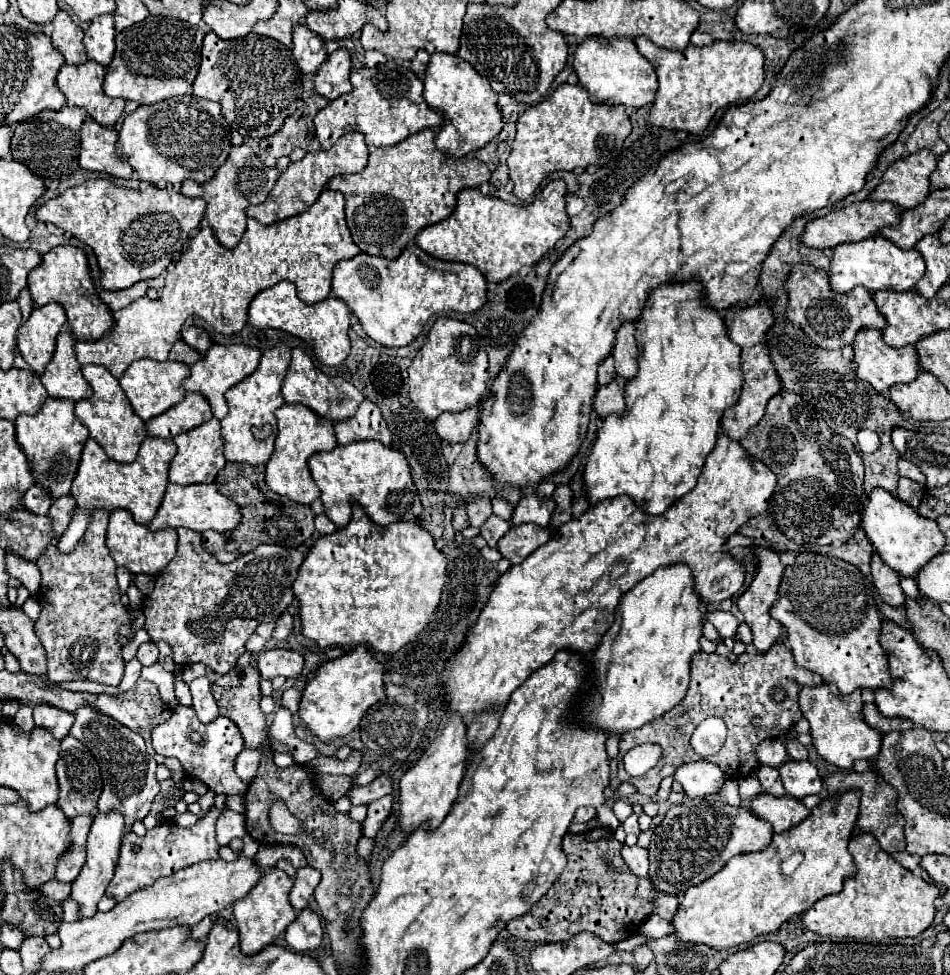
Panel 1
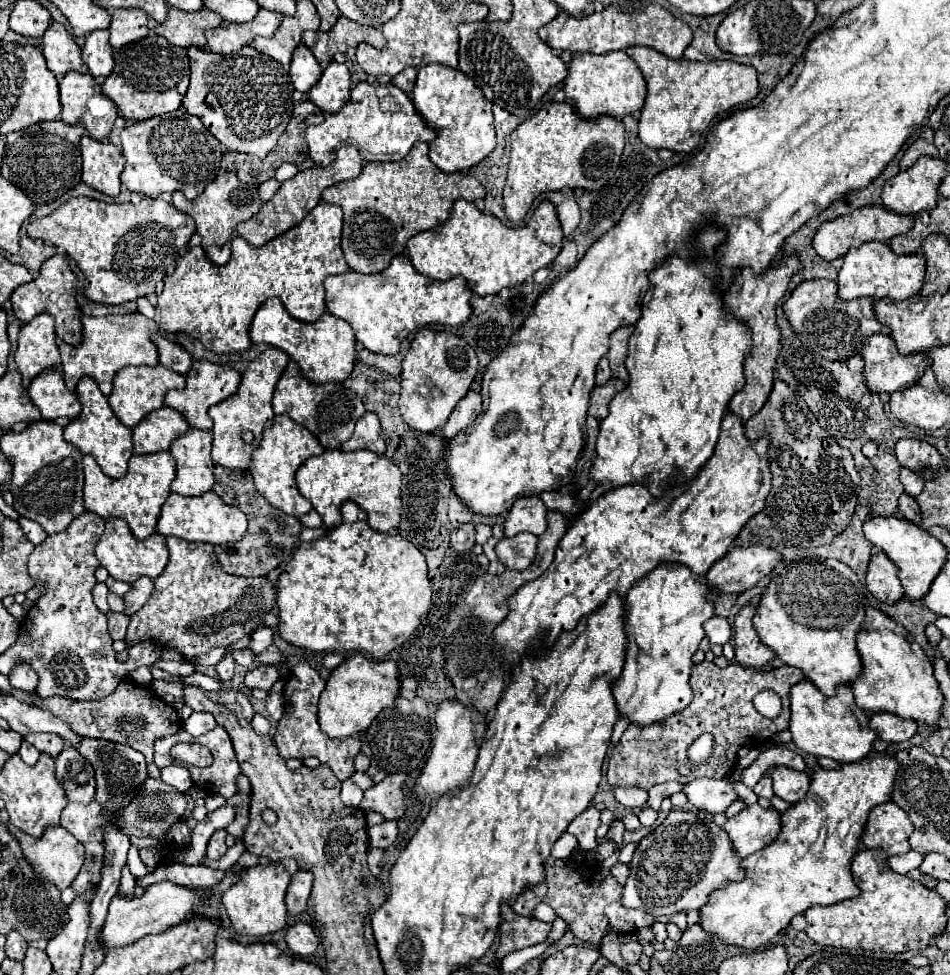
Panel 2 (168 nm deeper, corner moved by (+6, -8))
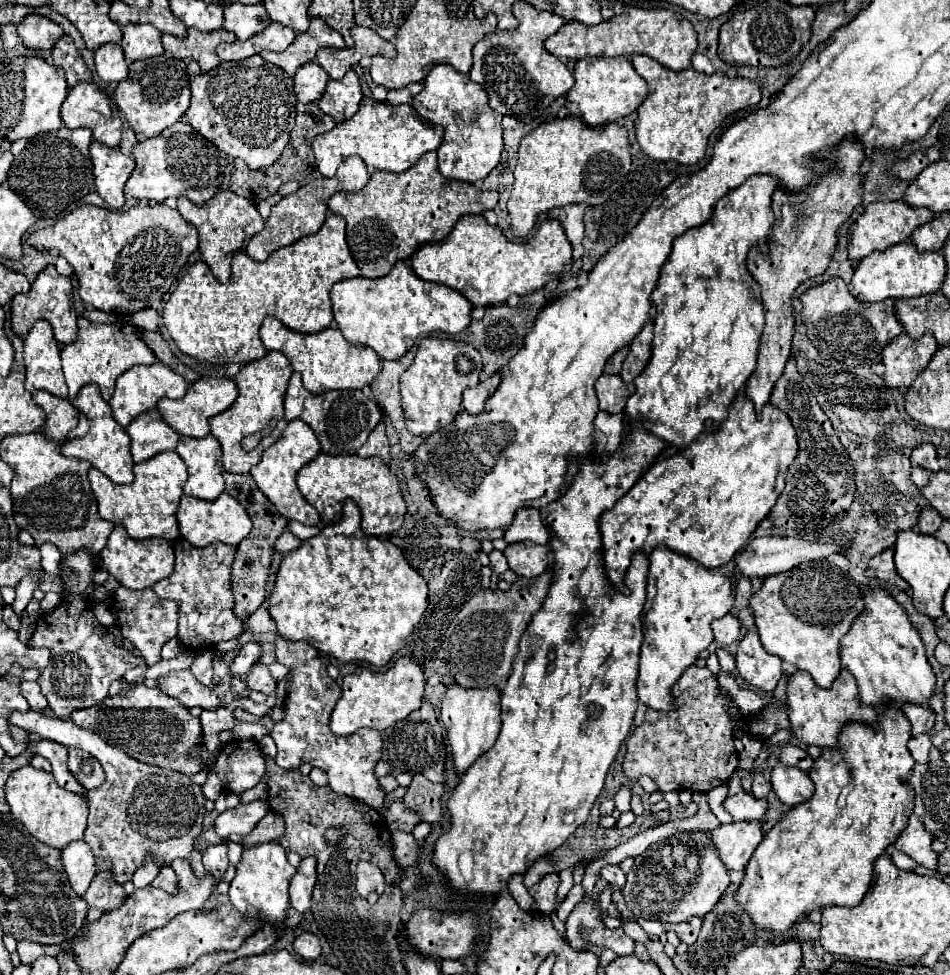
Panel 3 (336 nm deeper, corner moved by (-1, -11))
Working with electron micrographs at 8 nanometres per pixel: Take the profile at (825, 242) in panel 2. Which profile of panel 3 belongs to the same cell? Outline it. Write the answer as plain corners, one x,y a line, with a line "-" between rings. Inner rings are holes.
884,200
868,204
864,214
858,216
858,220
852,224
852,260
862,260
864,256
872,254
874,250
886,250
890,246
896,246
910,238
914,228
918,228
924,222
930,222
934,218
934,212
928,208
910,208
902,200

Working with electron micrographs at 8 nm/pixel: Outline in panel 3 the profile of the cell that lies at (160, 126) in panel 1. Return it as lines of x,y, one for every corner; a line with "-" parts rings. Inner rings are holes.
176,122
156,138
138,142
132,148
132,154
136,160
136,168
128,178
124,192
136,200
164,202
170,196
186,196
194,204
204,204
220,190
224,180
226,154
218,150
212,142
204,140
184,122

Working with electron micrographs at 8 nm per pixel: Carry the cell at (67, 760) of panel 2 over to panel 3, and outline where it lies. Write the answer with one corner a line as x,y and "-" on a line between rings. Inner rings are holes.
82,748
68,750
68,768
86,790
98,788
104,780
104,772
98,760
94,760
94,756
88,752
82,752

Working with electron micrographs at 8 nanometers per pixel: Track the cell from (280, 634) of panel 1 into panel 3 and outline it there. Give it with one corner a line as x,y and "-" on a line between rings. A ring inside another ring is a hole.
256,642
244,644
244,646
238,650
234,662
230,664
230,674
232,674
232,676
242,676
242,674
246,674
246,672
252,668
252,664
258,662
260,652
262,652
262,648
260,648

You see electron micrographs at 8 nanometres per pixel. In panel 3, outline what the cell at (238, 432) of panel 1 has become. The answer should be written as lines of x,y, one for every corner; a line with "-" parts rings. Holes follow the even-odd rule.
268,352
264,358
242,366
242,370
234,376
234,382
238,386
238,398
228,410
210,418
210,434
218,438
222,446
224,470
248,472
254,464
260,462
262,452
282,436
282,430
288,424
284,418
284,394
286,394
292,372
294,370
282,352
-
254,432
262,432
264,436
252,452
244,452
240,446
240,440

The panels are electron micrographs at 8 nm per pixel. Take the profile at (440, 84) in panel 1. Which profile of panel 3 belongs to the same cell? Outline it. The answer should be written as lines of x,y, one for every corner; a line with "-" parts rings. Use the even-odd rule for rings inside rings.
436,64
424,78
424,90
412,100
412,106
418,116
444,128
444,140
438,148
438,170
444,178
474,184
498,166
504,150
502,114
490,108
486,90
474,84
468,74
448,64

